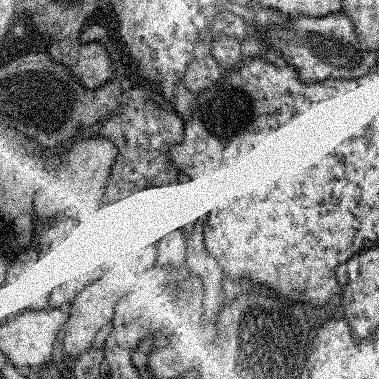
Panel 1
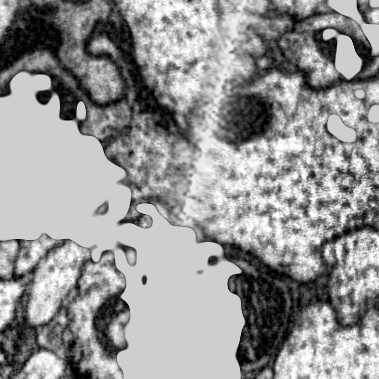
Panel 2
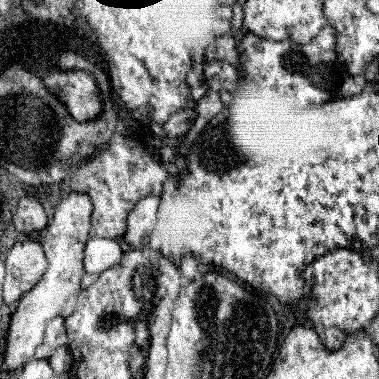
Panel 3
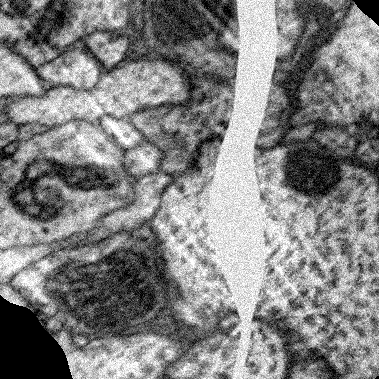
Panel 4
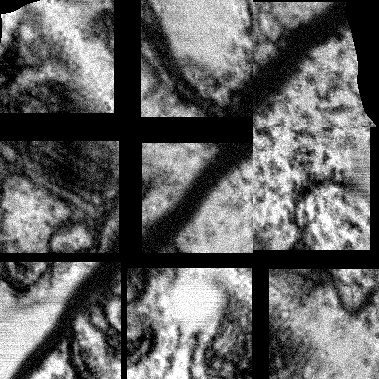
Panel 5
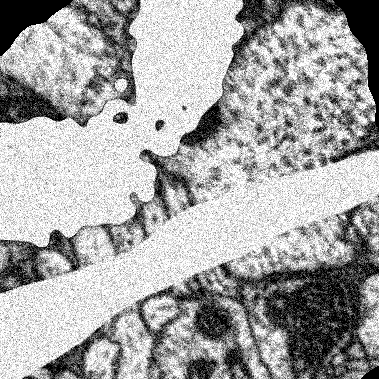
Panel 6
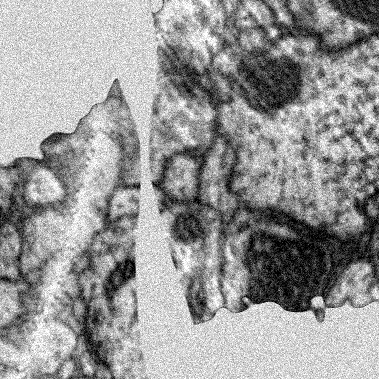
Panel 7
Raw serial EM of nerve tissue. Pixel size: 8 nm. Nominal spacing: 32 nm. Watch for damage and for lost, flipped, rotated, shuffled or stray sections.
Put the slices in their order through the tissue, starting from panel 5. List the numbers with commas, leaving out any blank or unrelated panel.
5, 4, 1, 2, 7, 6, 3

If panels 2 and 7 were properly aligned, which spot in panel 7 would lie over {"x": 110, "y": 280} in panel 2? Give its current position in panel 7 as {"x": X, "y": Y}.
{"x": 120, "y": 246}

